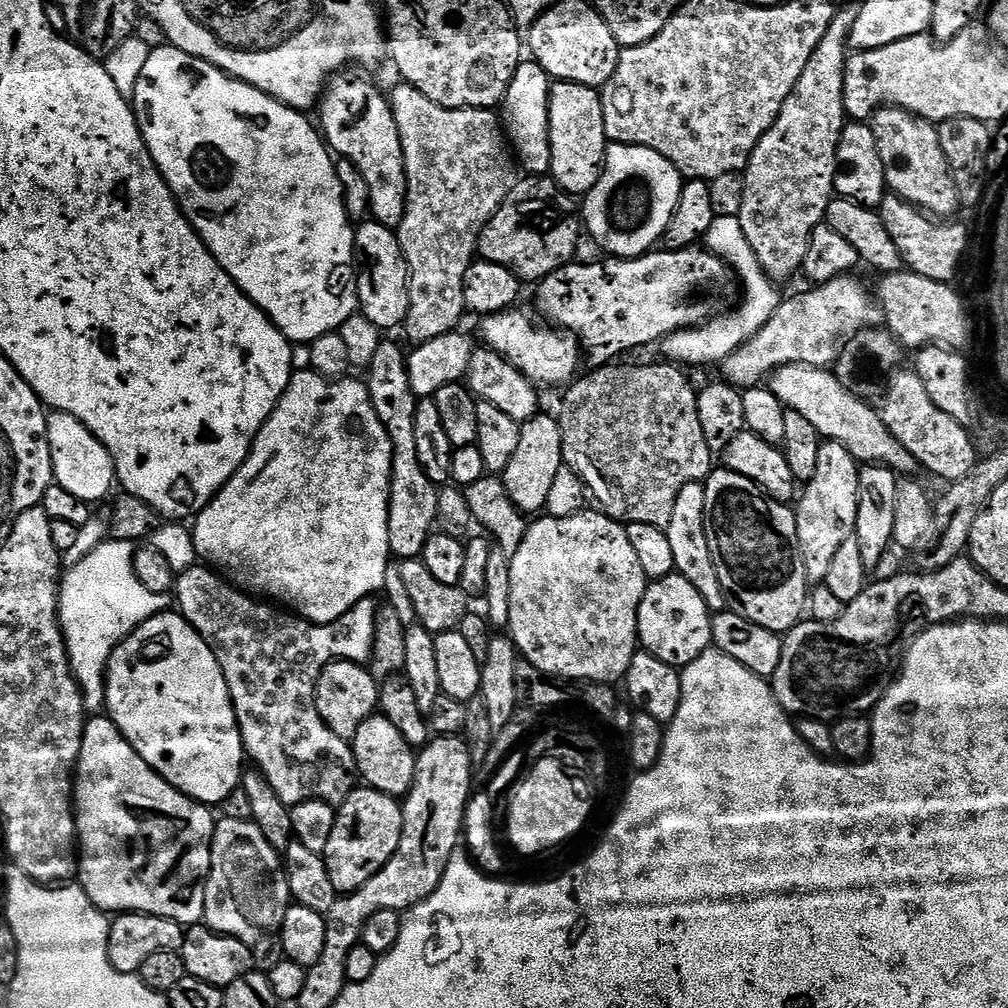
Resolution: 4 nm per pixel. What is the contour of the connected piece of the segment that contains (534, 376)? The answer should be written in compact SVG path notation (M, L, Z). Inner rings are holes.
M509 310L499 312L493 316L483 317L479 321L480 332L484 335L483 343L499 354L503 360L510 362L510 366L517 368L531 384L539 386L541 389L560 387L560 389L563 389L565 386L571 385L577 379L578 371L576 372L576 367L579 366L580 360L582 364L582 352L578 347L577 341L571 335L561 334L555 327L539 328L526 313L516 311Z

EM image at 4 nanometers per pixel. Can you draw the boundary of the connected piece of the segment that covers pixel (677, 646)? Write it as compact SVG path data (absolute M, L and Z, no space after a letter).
M673 574L653 580L638 610L636 635L639 647L654 654L654 658L662 658L662 662L683 670L713 647L712 618L713 613L702 594L698 594L698 590L694 590L686 578Z

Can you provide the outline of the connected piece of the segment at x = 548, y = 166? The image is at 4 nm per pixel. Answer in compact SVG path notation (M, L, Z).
M521 62L510 90L506 90L502 105L502 127L507 143L515 159L525 168L532 178L544 178L552 171L552 151L550 150L550 118L548 117L548 99L552 93L550 78L534 62Z

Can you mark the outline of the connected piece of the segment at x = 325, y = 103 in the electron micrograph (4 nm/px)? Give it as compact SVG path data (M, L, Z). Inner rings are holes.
M341 70L329 79L324 95L318 104L318 128L322 133L329 149L337 157L354 162L358 170L362 170L362 178L366 178L366 186L370 186L370 216L382 226L397 229L406 214L406 194L408 183L406 182L406 166L404 165L404 151L402 150L402 138L398 134L398 122L394 122L392 105L389 97L384 96L372 85L368 76L363 76L360 70Z

